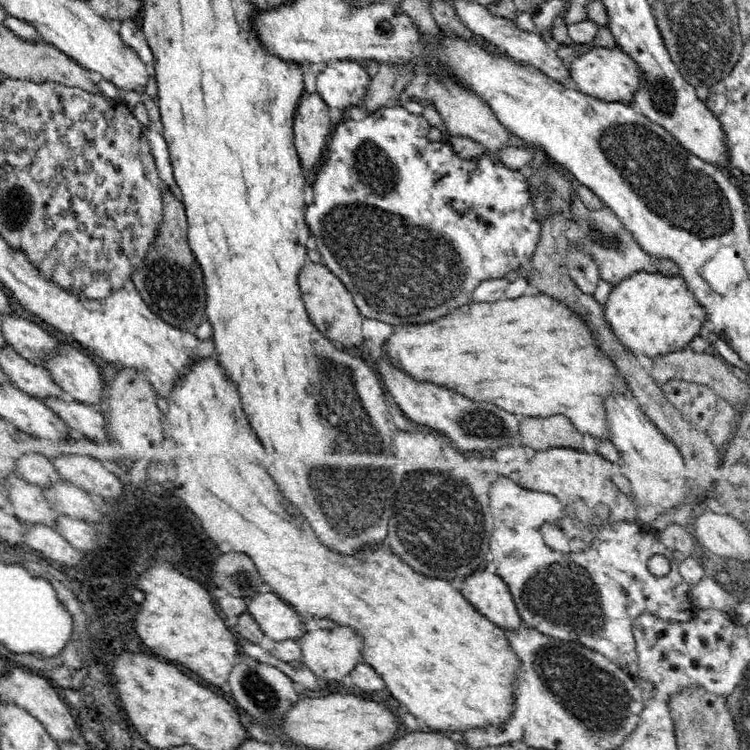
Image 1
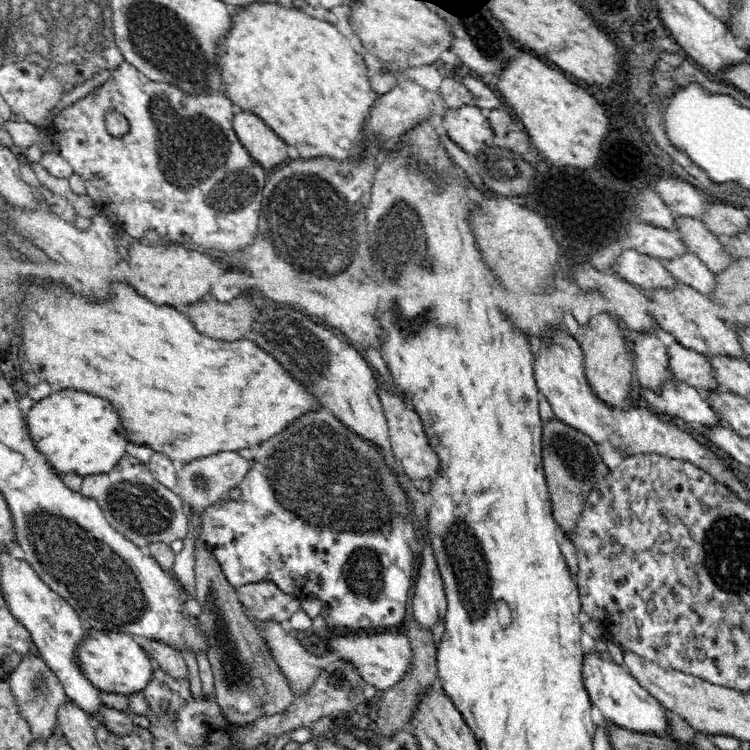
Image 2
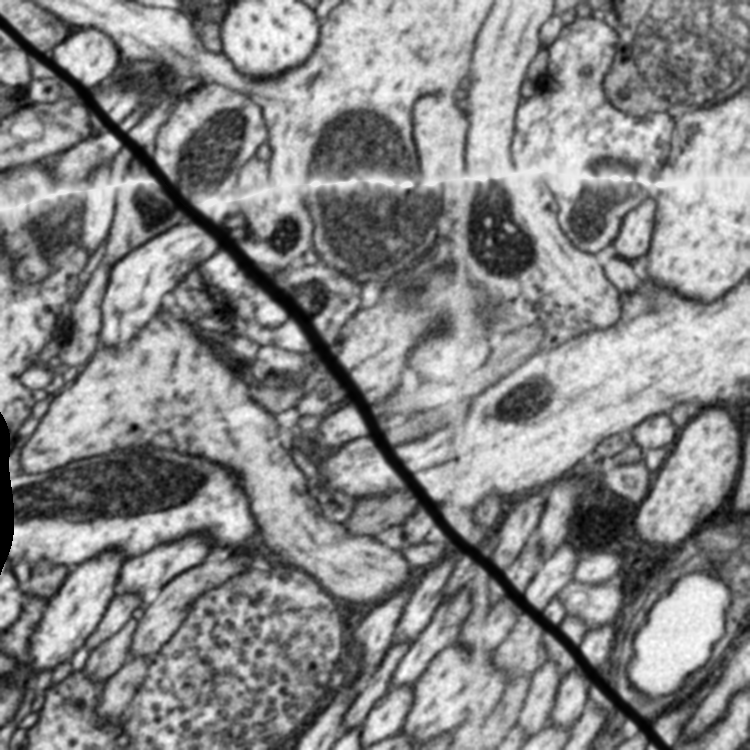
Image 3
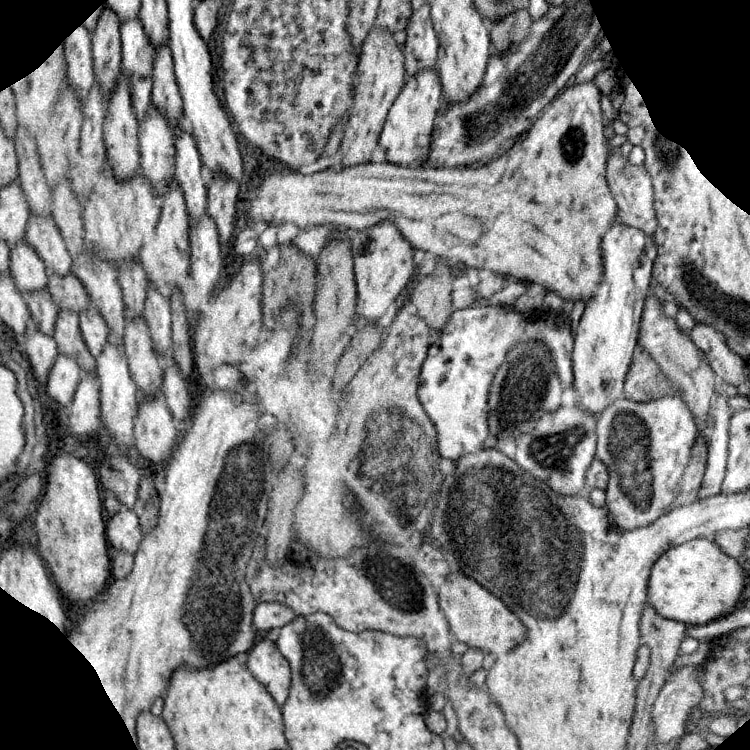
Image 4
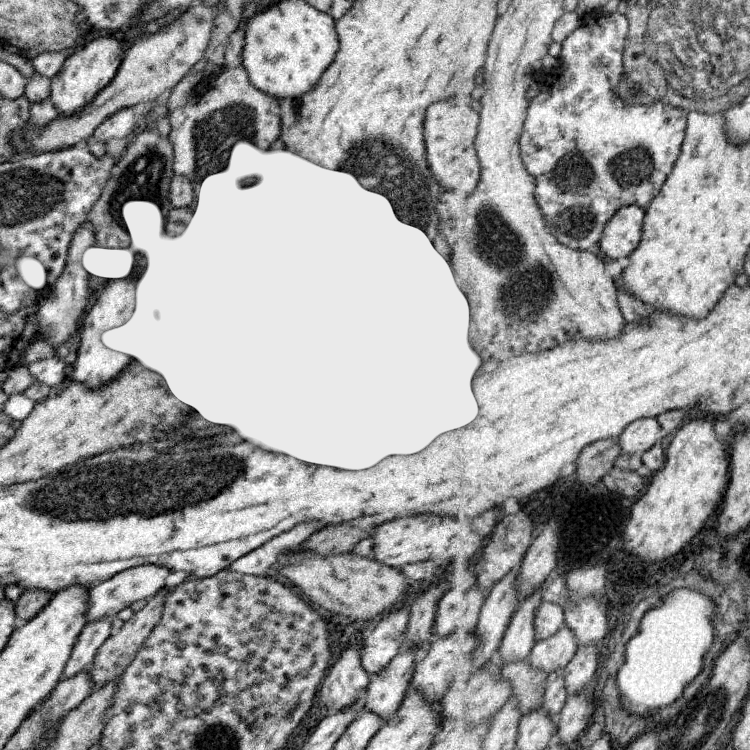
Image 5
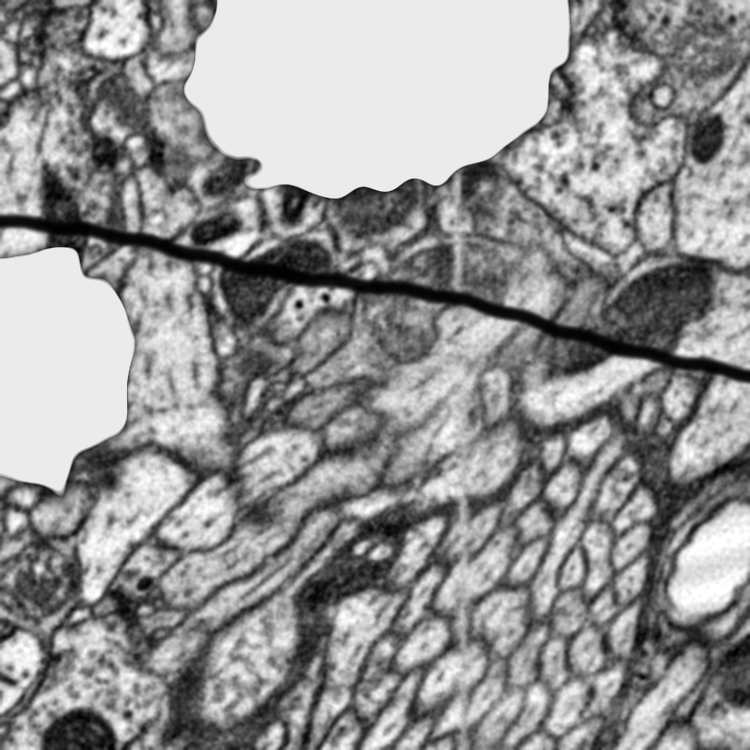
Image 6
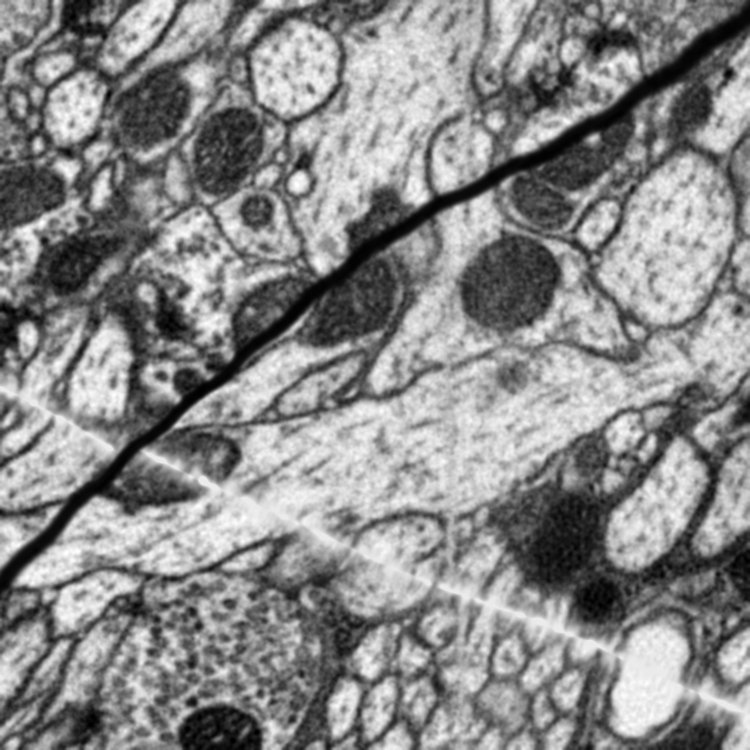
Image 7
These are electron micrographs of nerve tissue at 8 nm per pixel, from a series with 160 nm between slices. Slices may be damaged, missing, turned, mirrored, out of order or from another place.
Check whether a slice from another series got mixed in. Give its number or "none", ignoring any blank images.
none

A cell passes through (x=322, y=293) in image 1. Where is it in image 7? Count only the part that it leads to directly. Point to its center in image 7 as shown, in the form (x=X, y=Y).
(x=306, y=396)

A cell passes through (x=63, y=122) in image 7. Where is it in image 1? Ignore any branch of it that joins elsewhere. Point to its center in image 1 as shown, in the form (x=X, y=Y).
(x=610, y=75)

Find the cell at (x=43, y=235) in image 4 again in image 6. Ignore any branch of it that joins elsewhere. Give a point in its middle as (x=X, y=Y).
(x=555, y=672)

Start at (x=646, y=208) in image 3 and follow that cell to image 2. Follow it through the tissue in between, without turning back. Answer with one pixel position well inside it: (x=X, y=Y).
(x=268, y=148)

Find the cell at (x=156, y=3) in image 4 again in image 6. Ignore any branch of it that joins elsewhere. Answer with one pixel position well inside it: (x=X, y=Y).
(x=339, y=745)

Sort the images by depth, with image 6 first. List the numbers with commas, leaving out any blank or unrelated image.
6, 4, 3, 5, 7, 2, 1

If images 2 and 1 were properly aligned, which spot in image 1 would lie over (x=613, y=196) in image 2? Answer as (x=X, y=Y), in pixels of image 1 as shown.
(x=142, y=560)

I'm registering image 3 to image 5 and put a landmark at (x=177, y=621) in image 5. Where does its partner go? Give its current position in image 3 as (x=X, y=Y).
(x=189, y=616)

